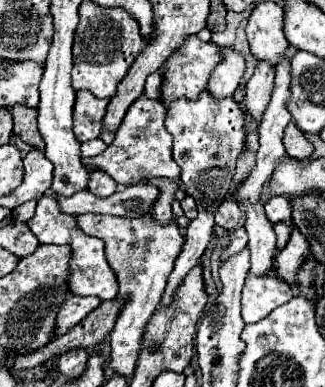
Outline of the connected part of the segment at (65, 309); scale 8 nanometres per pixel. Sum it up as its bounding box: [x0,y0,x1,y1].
[58,294,102,334]

